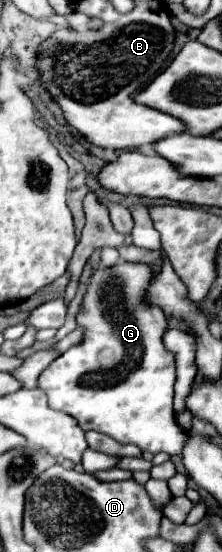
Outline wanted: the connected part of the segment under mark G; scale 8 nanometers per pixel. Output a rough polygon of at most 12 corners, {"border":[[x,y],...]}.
{"border":[[142,263],[96,269],[42,371],[84,431],[180,455],[168,317]]}

